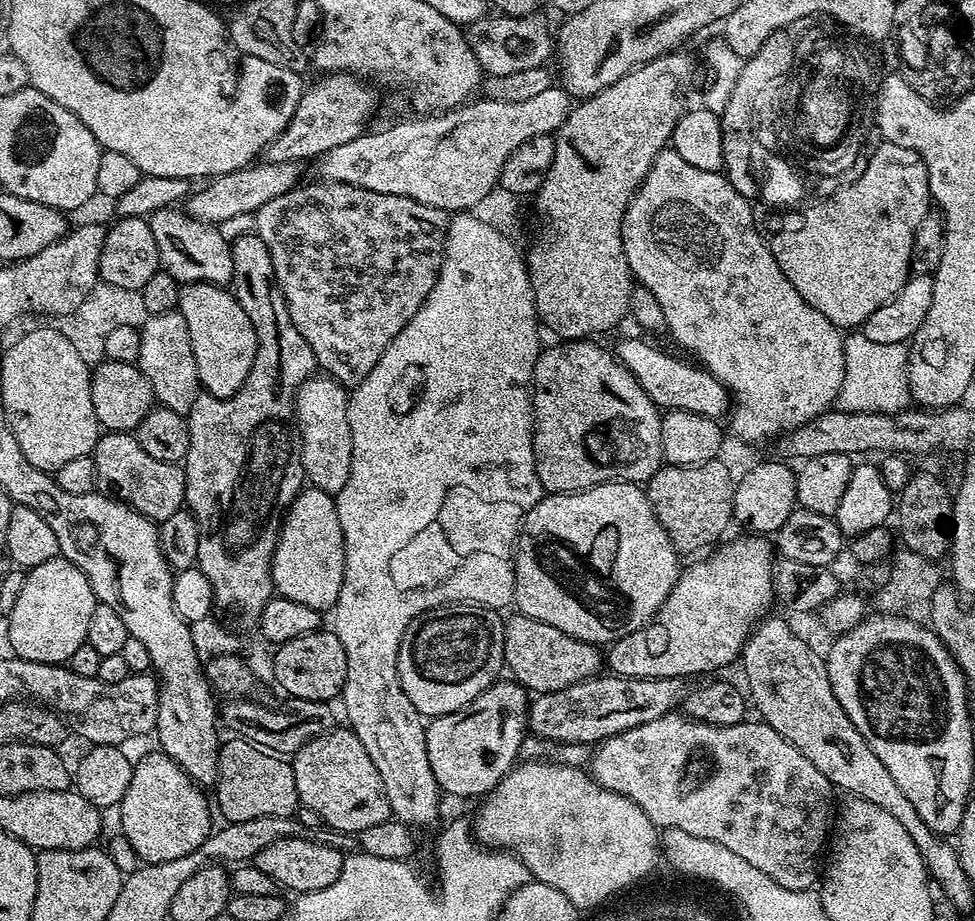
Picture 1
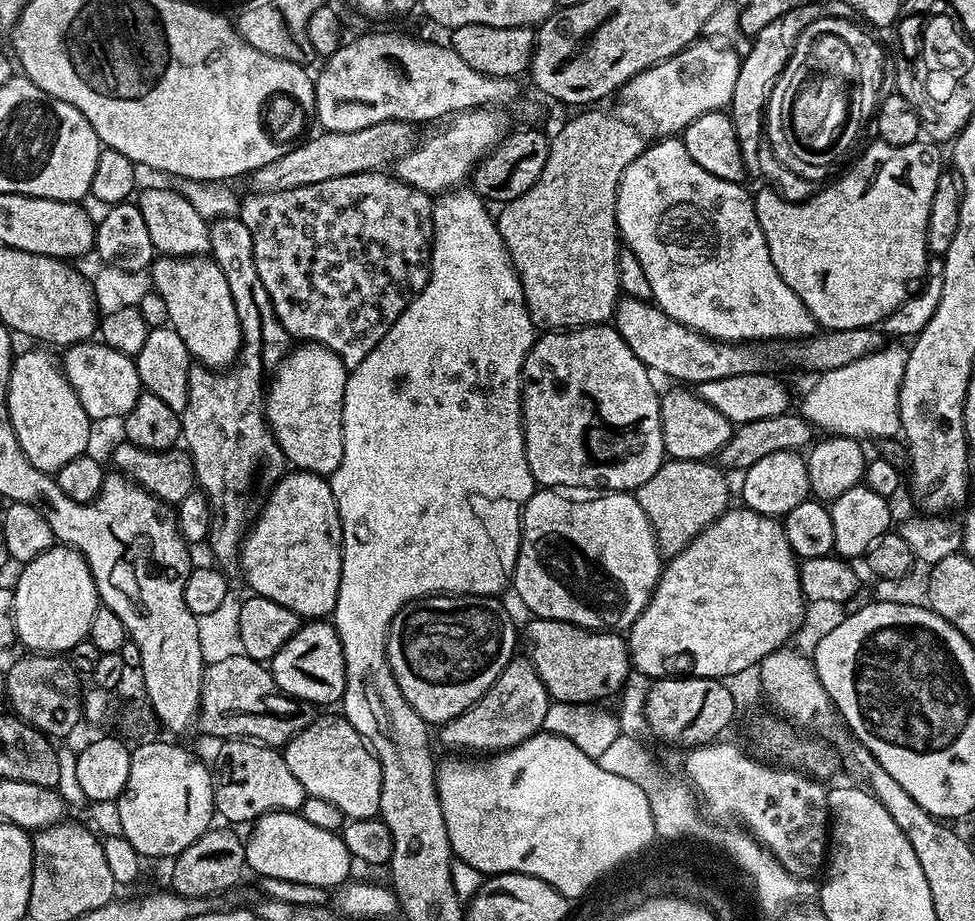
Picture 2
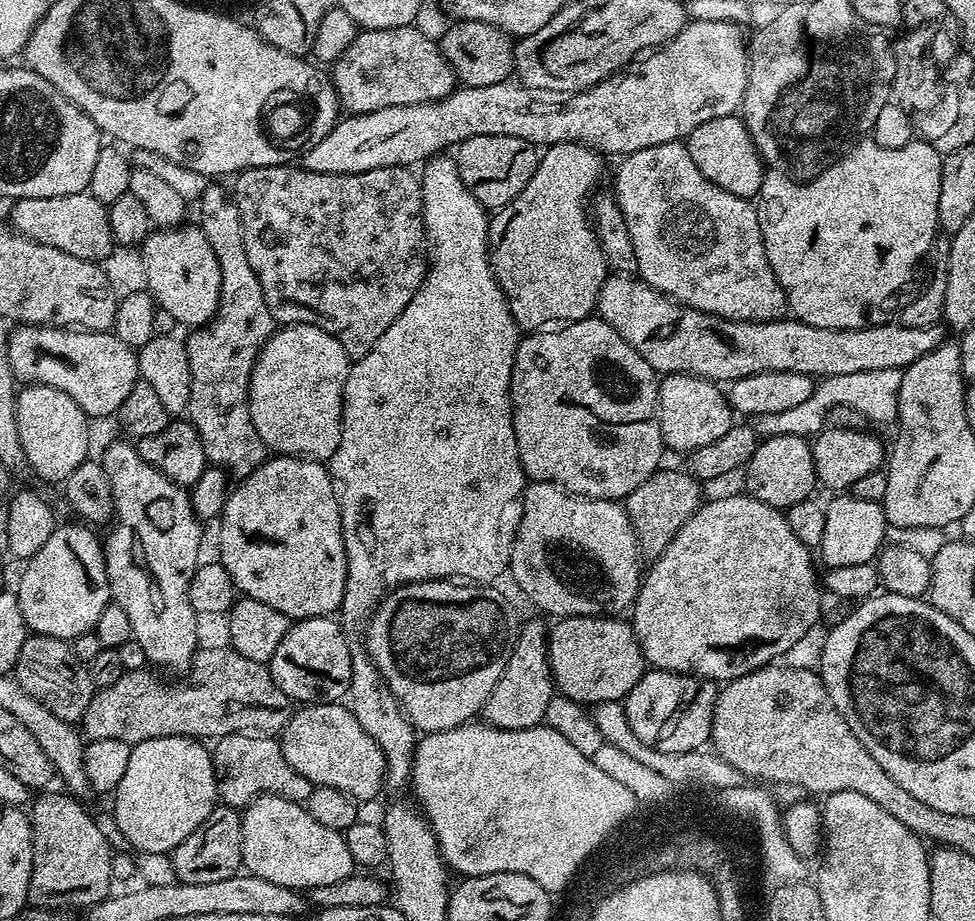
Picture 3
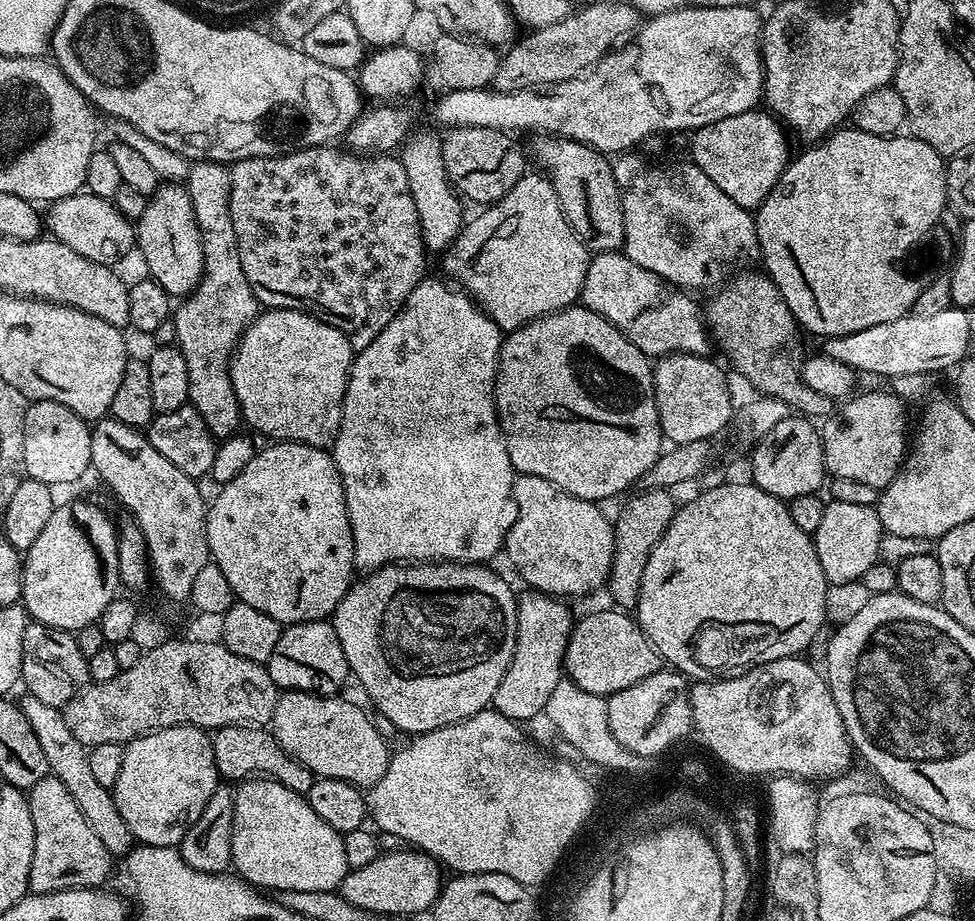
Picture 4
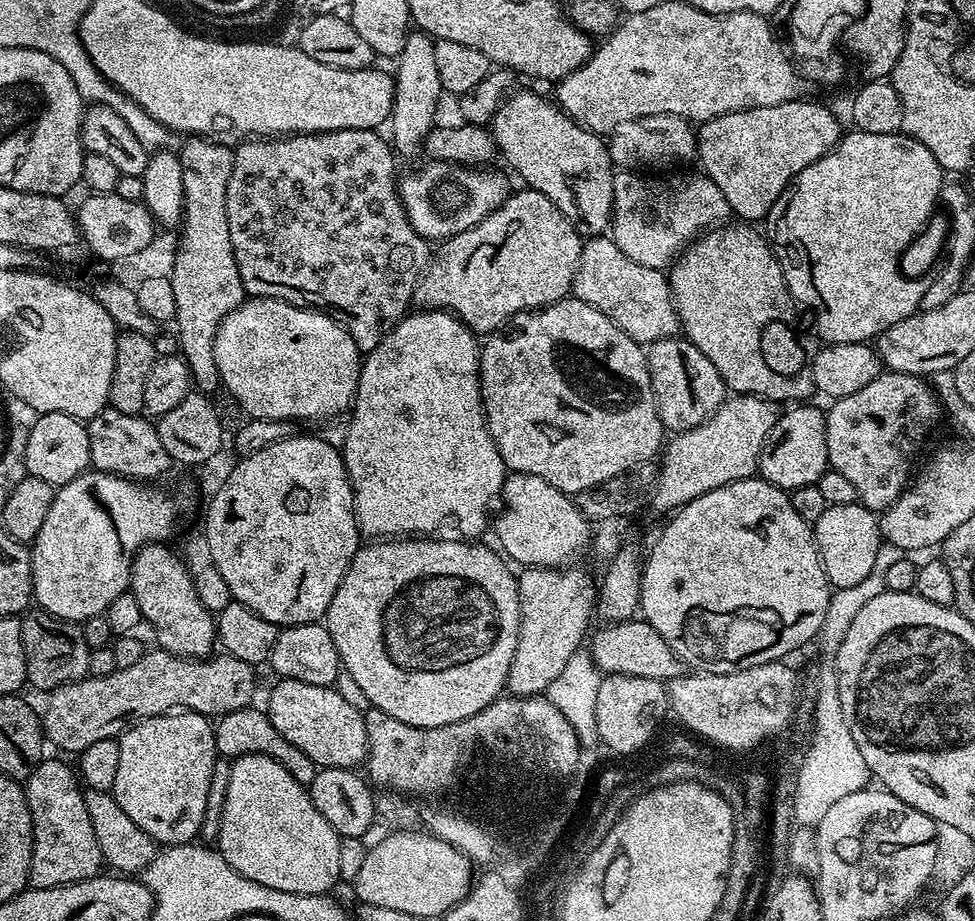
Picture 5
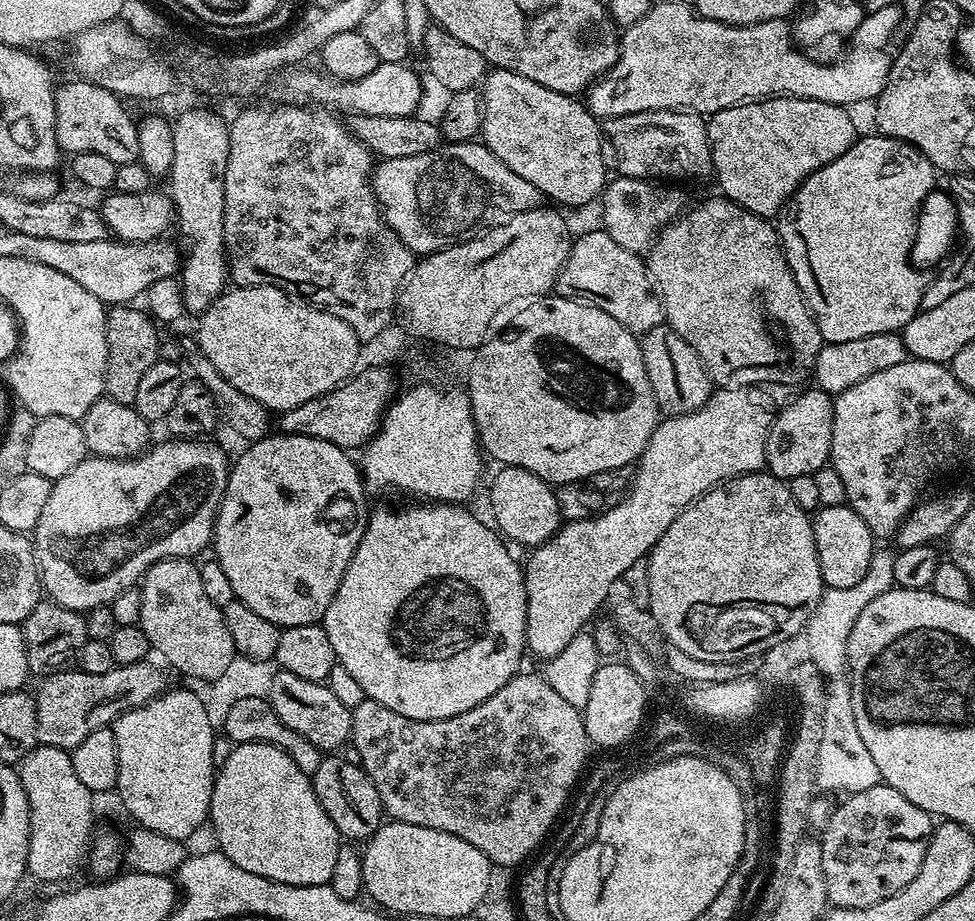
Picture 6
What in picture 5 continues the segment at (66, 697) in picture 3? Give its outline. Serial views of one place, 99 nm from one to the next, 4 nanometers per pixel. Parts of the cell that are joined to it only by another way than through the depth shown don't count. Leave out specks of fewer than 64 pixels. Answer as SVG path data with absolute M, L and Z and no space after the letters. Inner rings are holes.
M29 611L23 617L20 625L26 670L28 671L27 683L41 688L41 693L47 694L53 688L61 688L63 684L85 679L88 676L88 653L90 650L86 646L83 627L71 620L60 620L57 616L51 616L49 612L35 611Z

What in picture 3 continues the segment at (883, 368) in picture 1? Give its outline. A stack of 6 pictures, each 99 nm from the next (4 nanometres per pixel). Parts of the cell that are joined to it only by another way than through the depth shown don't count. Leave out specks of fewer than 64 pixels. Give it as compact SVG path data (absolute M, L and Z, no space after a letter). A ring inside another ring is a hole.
M868 370L858 371L855 374L827 376L821 379L812 390L810 398L806 398L801 405L791 410L782 410L779 414L766 414L757 417L754 427L757 433L764 438L769 436L802 436L809 437L823 431L827 423L827 412L838 407L850 406L866 415L871 422L895 421L897 419L898 390L901 389L903 371Z

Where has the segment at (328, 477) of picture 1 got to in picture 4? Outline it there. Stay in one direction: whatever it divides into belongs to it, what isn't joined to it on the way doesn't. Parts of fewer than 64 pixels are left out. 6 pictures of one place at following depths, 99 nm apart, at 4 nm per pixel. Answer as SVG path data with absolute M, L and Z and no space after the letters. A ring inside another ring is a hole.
M270 308L261 311L257 315L256 321L250 325L243 336L240 337L240 343L236 346L236 351L232 354L232 365L230 366L230 378L234 386L234 394L240 403L240 414L245 425L248 424L253 428L253 433L261 432L267 439L272 442L291 442L294 444L309 444L315 448L327 449L335 440L338 430L340 429L340 419L344 413L344 395L348 389L348 372L352 369L354 359L354 350L342 334L334 326L322 322L317 316L312 316L308 312L299 312L293 308Z

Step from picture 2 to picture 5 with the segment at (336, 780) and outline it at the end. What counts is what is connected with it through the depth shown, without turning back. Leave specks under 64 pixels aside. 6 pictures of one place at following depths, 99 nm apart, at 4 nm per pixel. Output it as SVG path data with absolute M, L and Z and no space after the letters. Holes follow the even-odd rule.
M283 678L275 681L277 684L268 692L268 705L266 711L270 722L274 726L274 730L278 730L278 734L282 734L282 738L286 738L286 742L290 742L293 746L298 746L298 750L302 750L302 754L307 754L313 762L316 763L317 769L328 767L340 767L355 769L360 764L363 765L368 759L368 739L366 738L366 722L364 721L364 712L356 709L346 697L332 686L310 686L310 682L298 682L297 680L285 680Z

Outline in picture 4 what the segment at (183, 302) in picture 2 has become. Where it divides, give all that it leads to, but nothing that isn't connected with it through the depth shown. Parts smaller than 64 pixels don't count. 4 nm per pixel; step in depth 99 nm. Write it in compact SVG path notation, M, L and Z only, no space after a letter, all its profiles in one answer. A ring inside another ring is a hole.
M161 183L134 227L135 247L146 260L149 277L156 280L171 298L188 297L204 273L204 255L202 234L198 230L198 218L194 218L194 202L190 202L187 187L183 183Z

